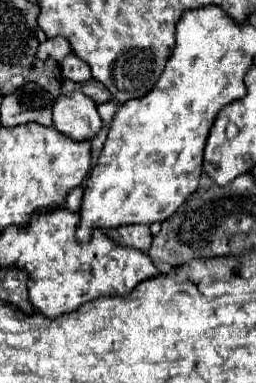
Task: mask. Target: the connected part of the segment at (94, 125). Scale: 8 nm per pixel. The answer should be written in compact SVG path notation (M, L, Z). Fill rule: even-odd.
M84 93L58 97L54 103L54 127L74 141L94 139L104 127L96 103Z

